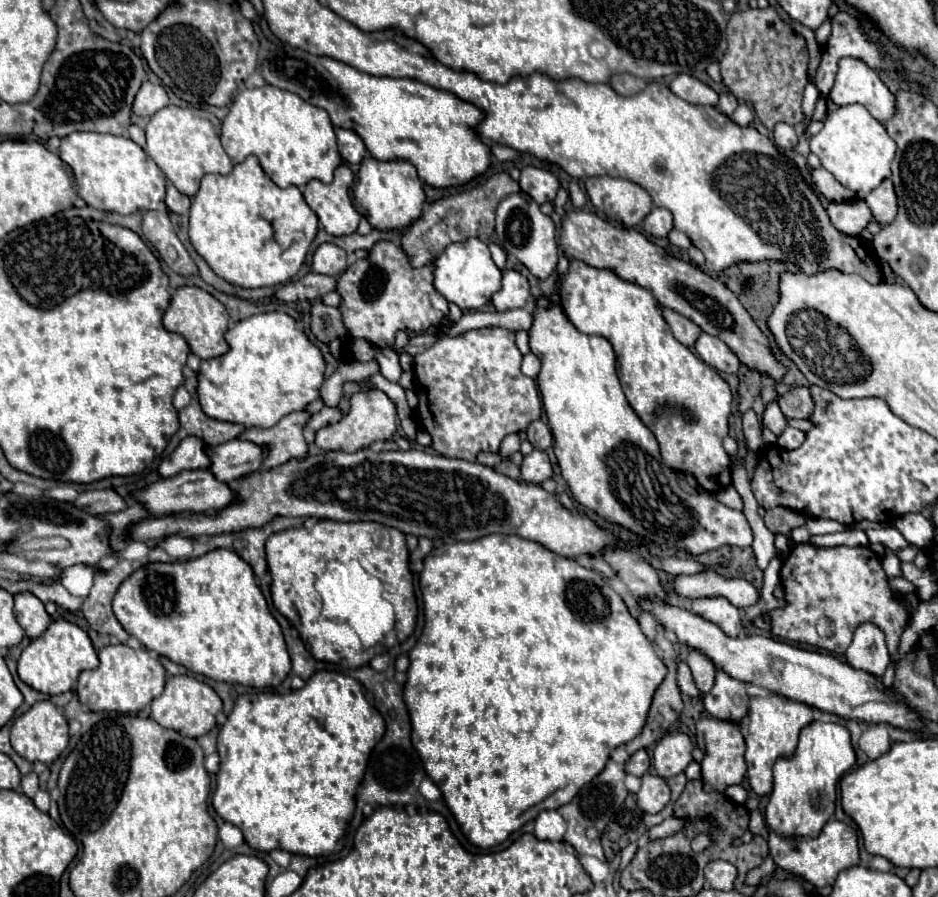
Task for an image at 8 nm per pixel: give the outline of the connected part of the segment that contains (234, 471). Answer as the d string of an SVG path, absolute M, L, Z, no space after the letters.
M240 439L208 447L206 453L210 459L208 469L212 471L212 475L216 475L216 479L224 483L236 483L240 477L258 471L266 455L264 447Z

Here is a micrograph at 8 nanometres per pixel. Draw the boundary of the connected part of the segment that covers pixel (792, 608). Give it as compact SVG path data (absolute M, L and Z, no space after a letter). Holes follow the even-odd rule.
M800 543L790 549L782 561L780 581L784 587L786 607L770 611L772 635L826 649L834 655L844 655L858 625L870 621L886 635L886 645L892 655L898 653L900 637L908 627L910 611L900 593L890 589L880 557L868 547L816 547L812 543ZM818 619L830 619L834 633L822 639L816 633Z

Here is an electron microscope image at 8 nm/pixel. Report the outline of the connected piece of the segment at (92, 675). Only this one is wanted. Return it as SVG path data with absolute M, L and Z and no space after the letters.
M106 645L98 651L100 665L92 671L82 671L78 679L78 699L88 711L118 711L118 713L138 713L154 697L164 691L166 669L146 647L132 649L128 645Z

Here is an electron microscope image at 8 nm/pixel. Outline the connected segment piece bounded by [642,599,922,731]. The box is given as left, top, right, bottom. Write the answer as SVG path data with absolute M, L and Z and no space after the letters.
M646 599L642 609L652 613L654 619L658 619L666 629L674 631L680 641L708 655L718 669L726 671L734 679L766 687L778 695L786 695L794 701L808 703L810 707L834 713L844 719L886 723L886 725L894 725L900 729L914 729L914 731L922 727L922 723L918 721L920 719L918 713L910 711L908 705L898 697L898 693L894 693L892 689L884 689L878 677L866 671L858 671L828 653L796 649L788 643L780 643L774 641L772 637L762 637L762 635L728 637L714 623L702 619L700 615L668 603Z

